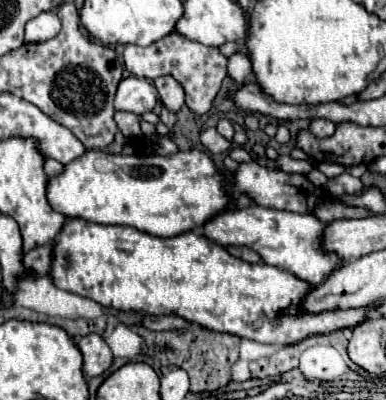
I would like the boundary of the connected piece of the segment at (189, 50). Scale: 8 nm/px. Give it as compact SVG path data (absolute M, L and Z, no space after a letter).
M169 33L169 37L163 37L161 41L155 41L147 47L125 45L123 61L127 71L135 77L155 79L159 75L173 75L185 89L185 101L189 109L201 115L211 109L211 101L217 95L223 77L227 75L227 57L223 57L217 47L207 47L197 41L189 41L177 33Z

